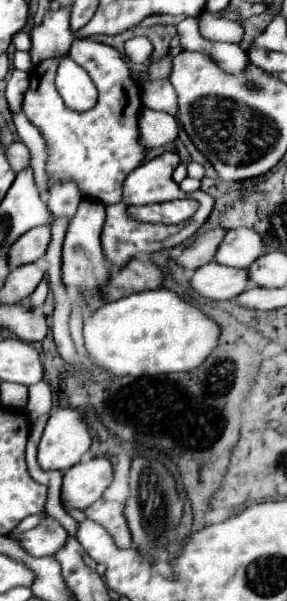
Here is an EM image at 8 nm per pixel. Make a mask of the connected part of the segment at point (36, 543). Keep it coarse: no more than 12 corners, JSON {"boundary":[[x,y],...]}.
{"boundary":[[48,513],[18,537],[34,557],[56,555],[66,529]]}

